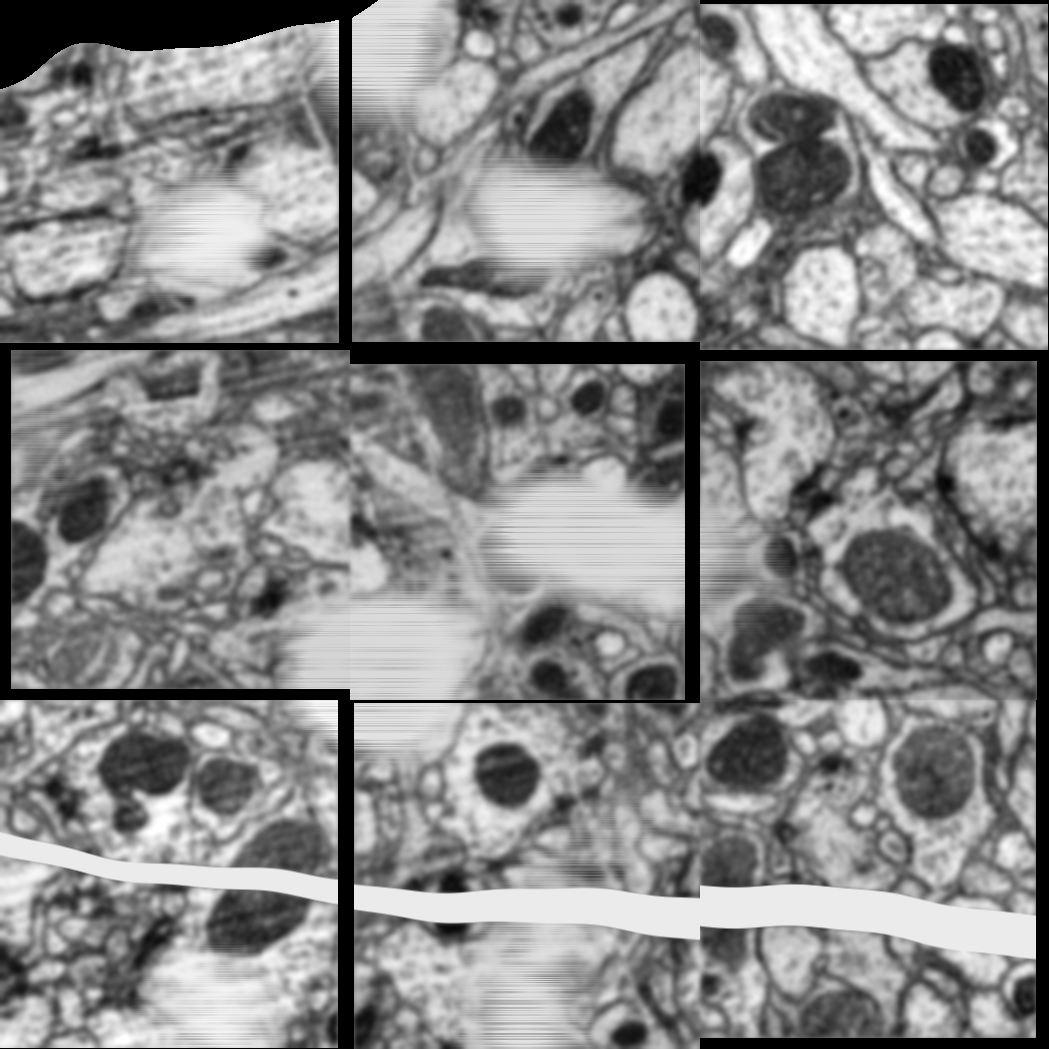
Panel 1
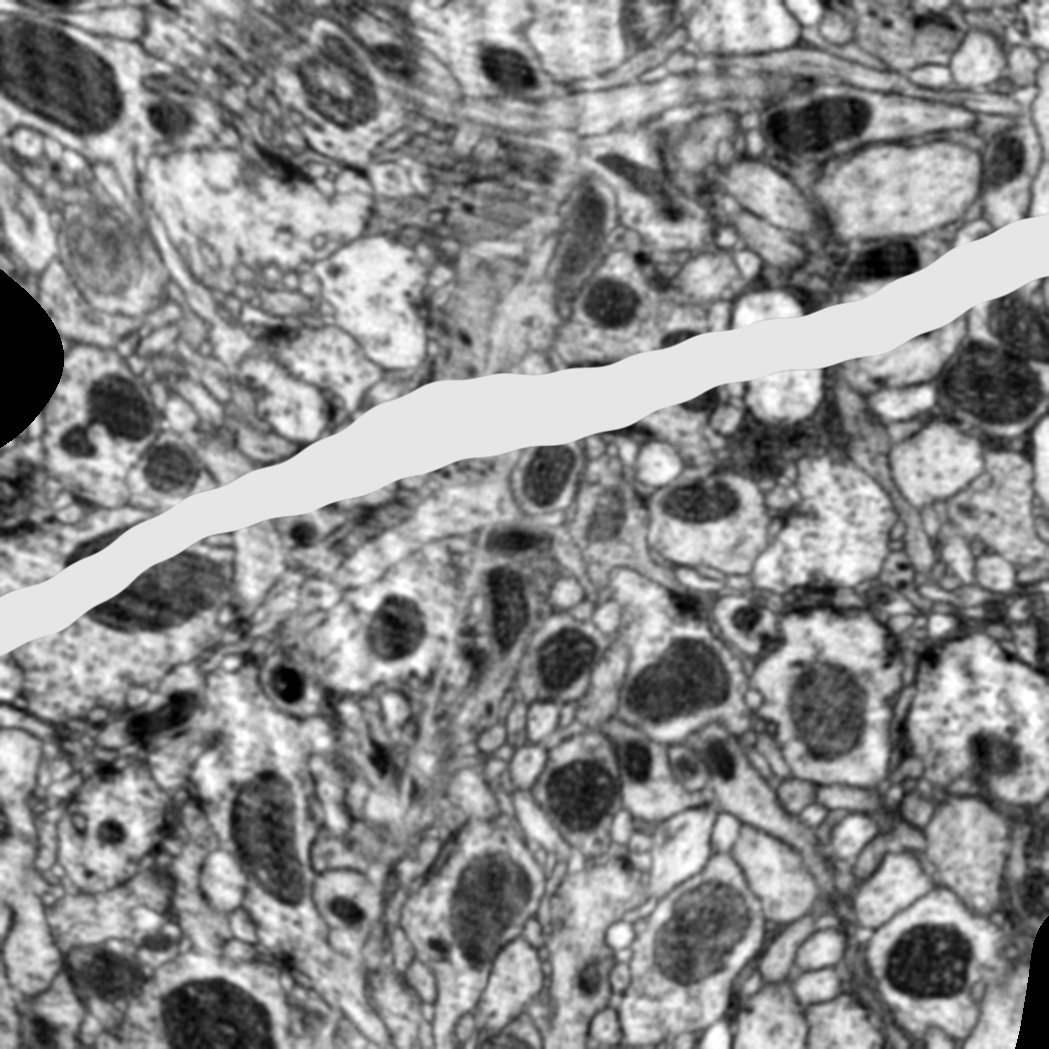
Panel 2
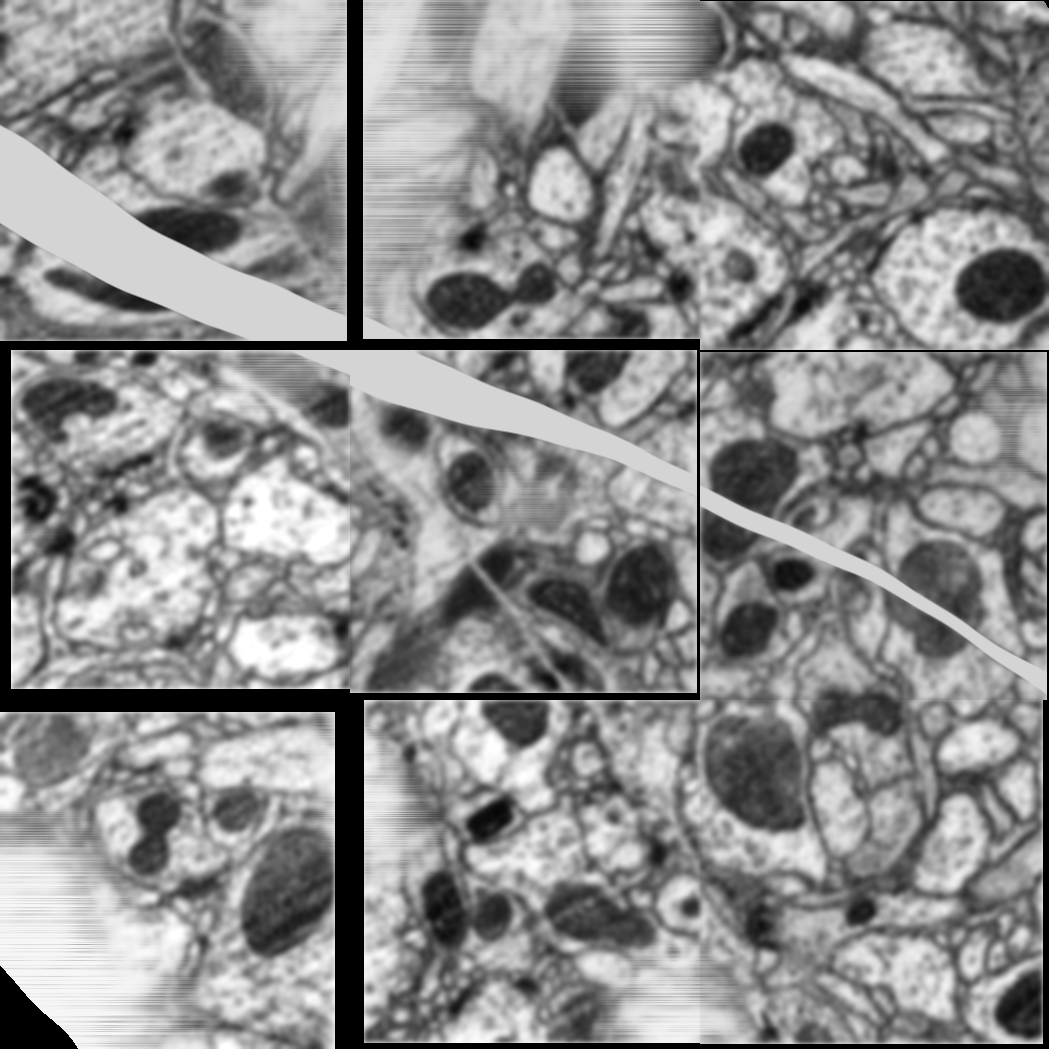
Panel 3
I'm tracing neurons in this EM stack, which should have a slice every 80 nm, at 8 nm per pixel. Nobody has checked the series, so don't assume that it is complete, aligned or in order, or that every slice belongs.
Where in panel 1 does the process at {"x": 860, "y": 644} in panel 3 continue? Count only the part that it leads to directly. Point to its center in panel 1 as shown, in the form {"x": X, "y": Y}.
{"x": 865, "y": 721}

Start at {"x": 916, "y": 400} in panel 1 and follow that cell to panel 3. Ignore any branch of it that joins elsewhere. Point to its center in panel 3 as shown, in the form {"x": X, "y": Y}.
{"x": 846, "y": 169}

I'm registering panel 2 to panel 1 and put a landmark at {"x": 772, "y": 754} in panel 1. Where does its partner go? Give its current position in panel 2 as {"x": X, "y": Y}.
{"x": 596, "y": 814}

